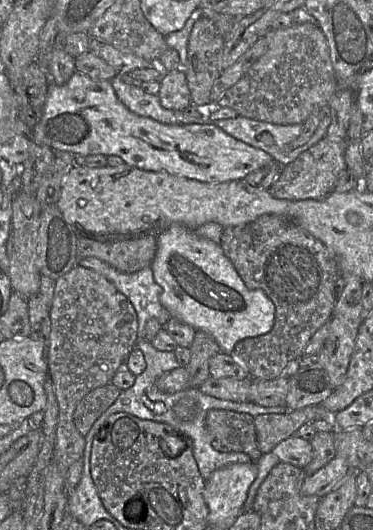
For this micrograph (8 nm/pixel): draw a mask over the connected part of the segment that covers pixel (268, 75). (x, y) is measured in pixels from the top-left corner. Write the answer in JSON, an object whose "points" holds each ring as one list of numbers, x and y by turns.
{"points":[[295,24,264,35,268,49,251,68,213,104,234,109,238,116,279,125,303,124,313,113,327,110,337,91,330,50,317,24]]}

